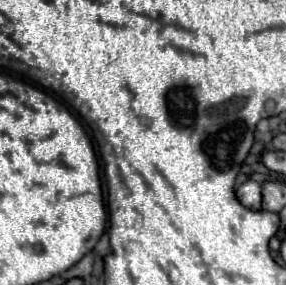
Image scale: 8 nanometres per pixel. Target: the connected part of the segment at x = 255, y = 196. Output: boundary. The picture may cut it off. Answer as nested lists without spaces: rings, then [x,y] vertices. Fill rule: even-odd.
[[[245,181],[237,189],[237,199],[251,211],[261,211],[261,185],[255,181]]]

